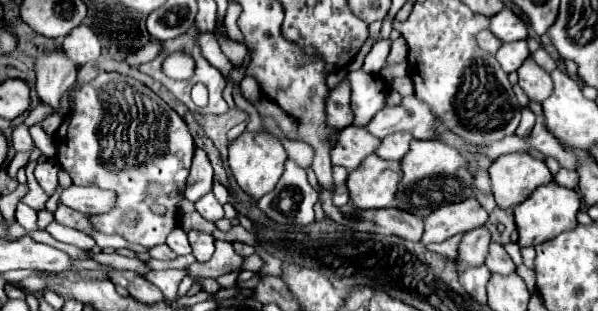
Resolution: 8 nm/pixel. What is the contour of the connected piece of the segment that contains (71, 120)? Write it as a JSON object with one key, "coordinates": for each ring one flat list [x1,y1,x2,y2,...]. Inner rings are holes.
{"coordinates":[[100,72,92,82,84,84,76,92,76,108,62,122,56,132,58,146,58,162,70,174,76,186,98,186,104,190,116,192,116,206,98,216,90,216,90,224,96,232,102,234,120,234,130,244,142,244,146,248,154,248,166,244,168,232,178,226,178,202,184,198,186,178,190,170,190,162,194,156,194,140,186,126,186,122,150,88,142,82,116,74,116,72],[156,184,154,192,150,186],[152,204,166,206,166,214,158,216,150,212]]}

